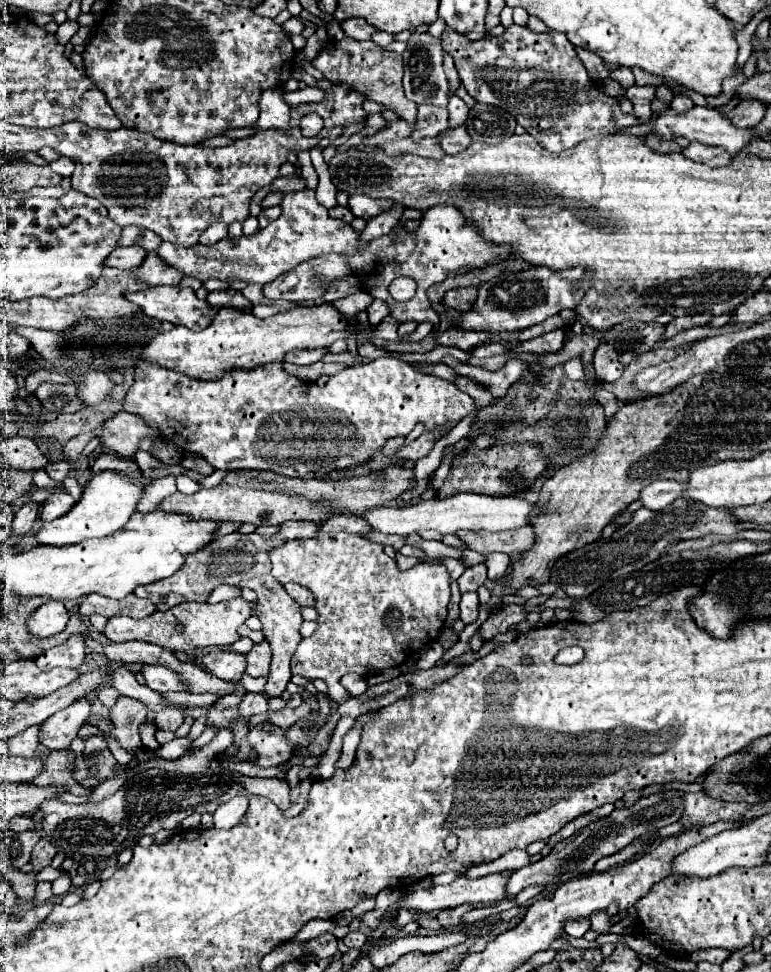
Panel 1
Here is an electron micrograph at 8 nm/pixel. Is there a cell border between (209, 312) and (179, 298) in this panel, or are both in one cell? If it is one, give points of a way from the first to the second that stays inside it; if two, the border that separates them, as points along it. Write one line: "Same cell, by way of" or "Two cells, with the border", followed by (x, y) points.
Same cell, by way of (204, 307)

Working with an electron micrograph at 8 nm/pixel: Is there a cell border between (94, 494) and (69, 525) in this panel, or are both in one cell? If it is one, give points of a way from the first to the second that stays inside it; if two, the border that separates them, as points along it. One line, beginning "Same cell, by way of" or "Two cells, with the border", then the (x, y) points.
Same cell, by way of (84, 511)

